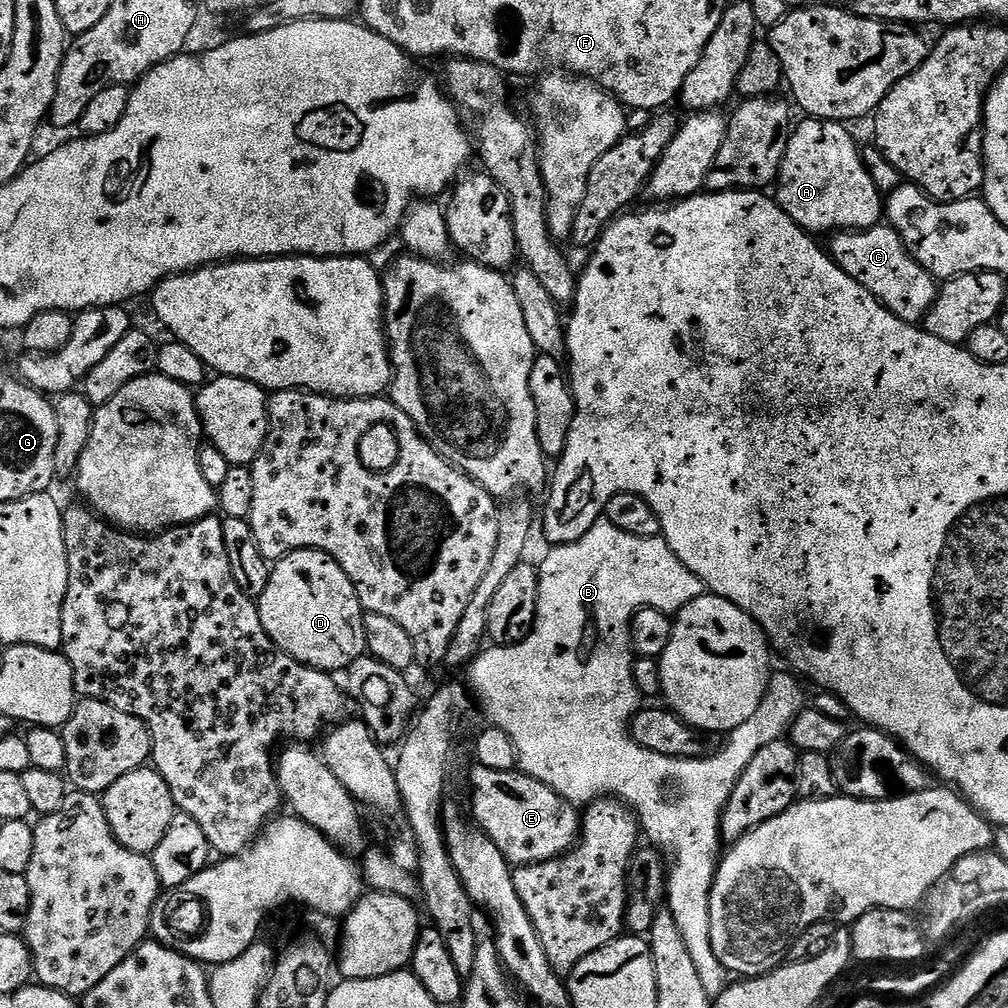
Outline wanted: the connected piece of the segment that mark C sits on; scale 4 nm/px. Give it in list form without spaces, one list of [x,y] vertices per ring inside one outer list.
[[[881,222],[874,228],[837,232],[831,240],[832,261],[843,272],[850,274],[858,286],[870,290],[877,302],[902,318],[902,322],[919,325],[923,321],[936,301],[938,281],[908,253],[908,247],[891,226]]]

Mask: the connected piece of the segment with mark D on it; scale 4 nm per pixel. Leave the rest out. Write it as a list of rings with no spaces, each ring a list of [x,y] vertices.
[[[300,548],[275,561],[266,590],[258,597],[258,607],[268,637],[305,668],[340,674],[365,655],[364,607],[342,566],[325,552]]]

